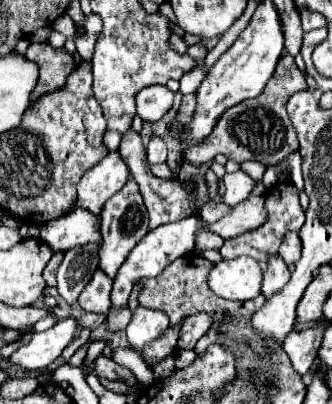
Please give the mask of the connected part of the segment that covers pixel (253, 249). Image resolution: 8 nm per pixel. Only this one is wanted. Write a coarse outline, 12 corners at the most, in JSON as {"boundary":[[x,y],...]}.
{"boundary":[[291,181],[265,191],[267,221],[225,239],[223,259],[267,263],[283,235],[299,231],[305,211]]}

